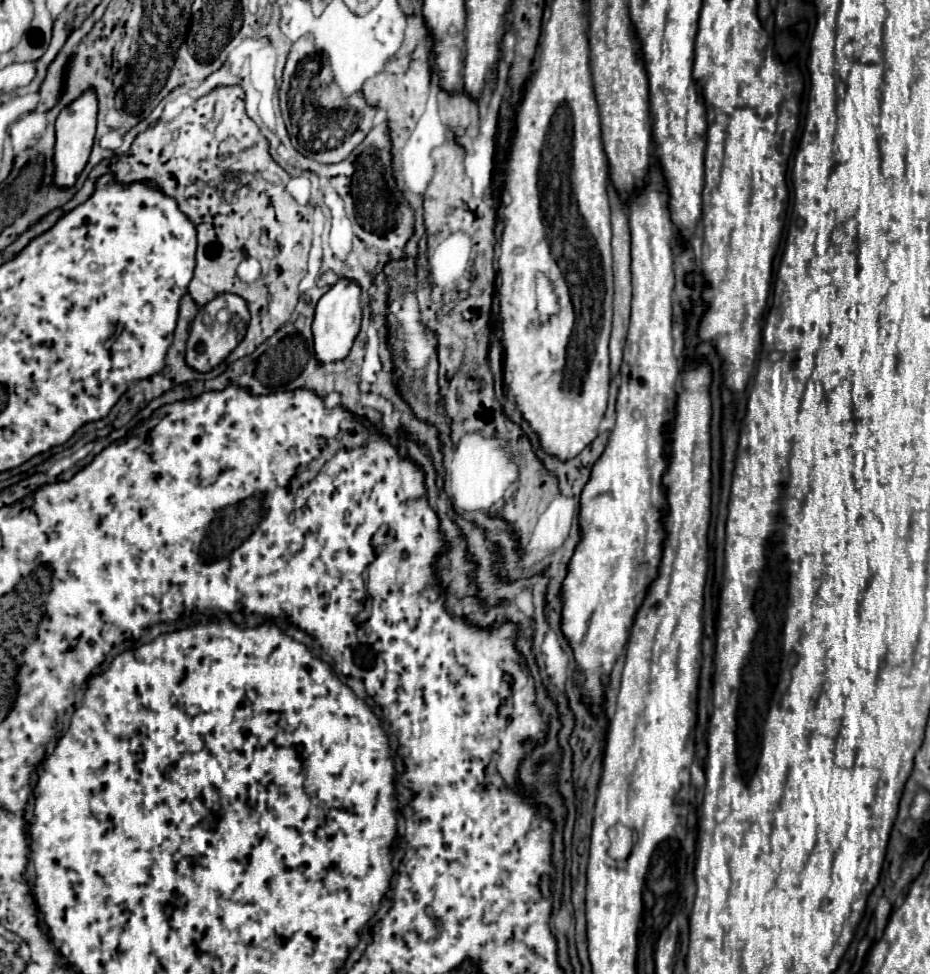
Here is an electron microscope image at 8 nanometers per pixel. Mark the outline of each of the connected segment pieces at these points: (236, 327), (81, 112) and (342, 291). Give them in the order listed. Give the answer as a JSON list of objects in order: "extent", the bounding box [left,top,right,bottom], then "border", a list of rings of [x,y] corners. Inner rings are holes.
[{"extent":[185,294,249,372],"border":[[[221,294],[217,298],[213,298],[207,306],[203,306],[199,310],[199,314],[195,316],[195,322],[191,326],[191,334],[187,340],[187,348],[185,348],[185,362],[189,368],[197,370],[197,372],[209,372],[215,366],[219,366],[241,342],[241,338],[245,336],[245,328],[249,322],[249,308],[247,302],[235,294]],[[219,310],[227,310],[231,314],[229,324],[219,324],[217,322],[217,312]]]},{"extent":[53,90,97,188],"border":[[[87,90],[81,98],[61,110],[55,122],[55,154],[53,154],[53,184],[57,188],[71,188],[77,182],[77,176],[83,172],[89,152],[95,138],[95,124],[97,124],[97,96],[93,90]]]},{"extent":[311,280,361,364],"border":[[[337,280],[337,284],[333,284],[329,288],[329,292],[325,292],[315,308],[315,318],[311,324],[313,330],[313,350],[315,350],[315,358],[319,364],[329,364],[329,362],[337,362],[337,360],[345,360],[353,340],[359,332],[361,326],[361,288],[351,282],[351,280]]]}]

